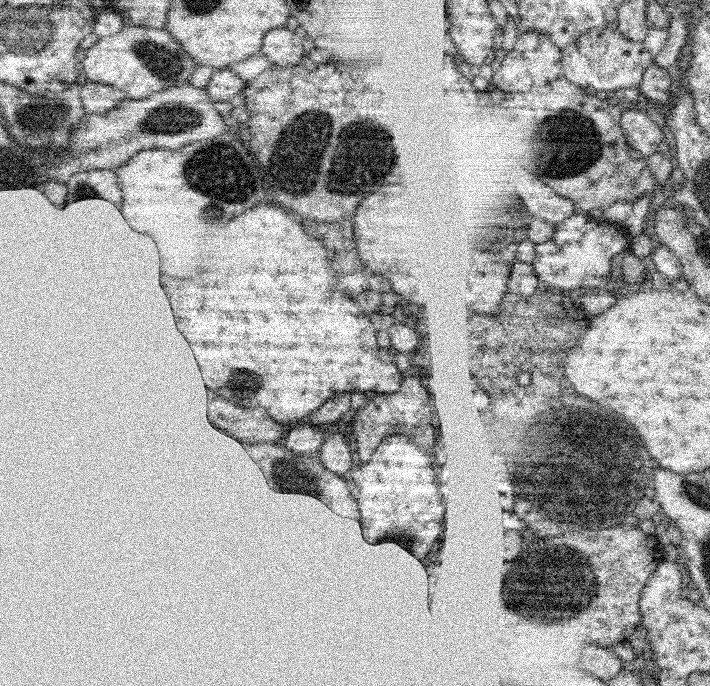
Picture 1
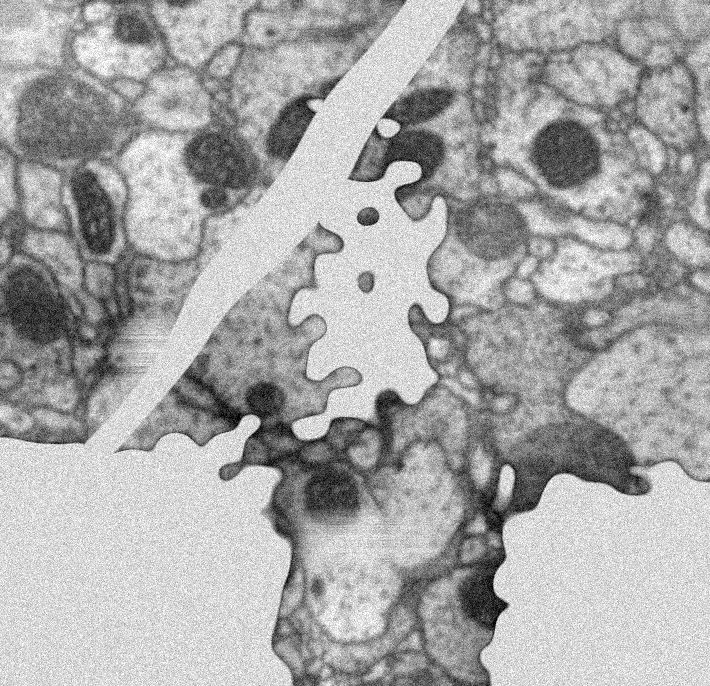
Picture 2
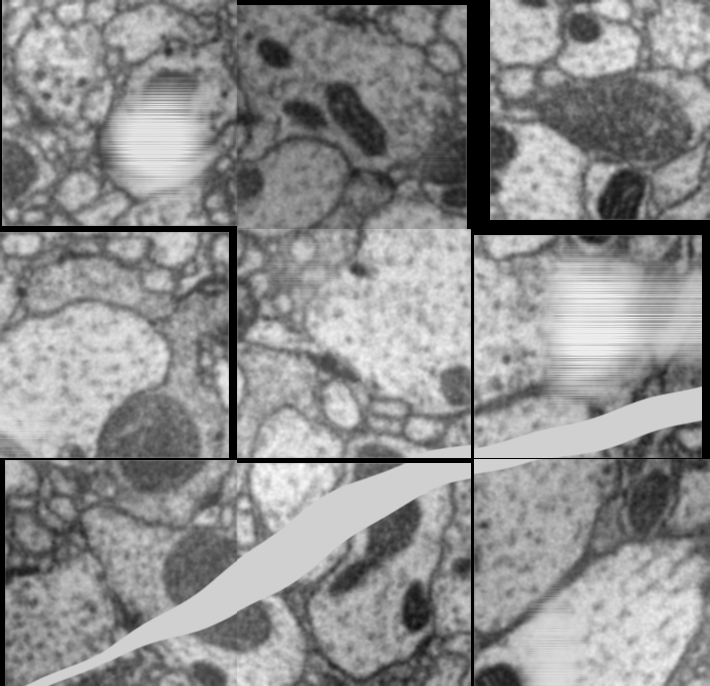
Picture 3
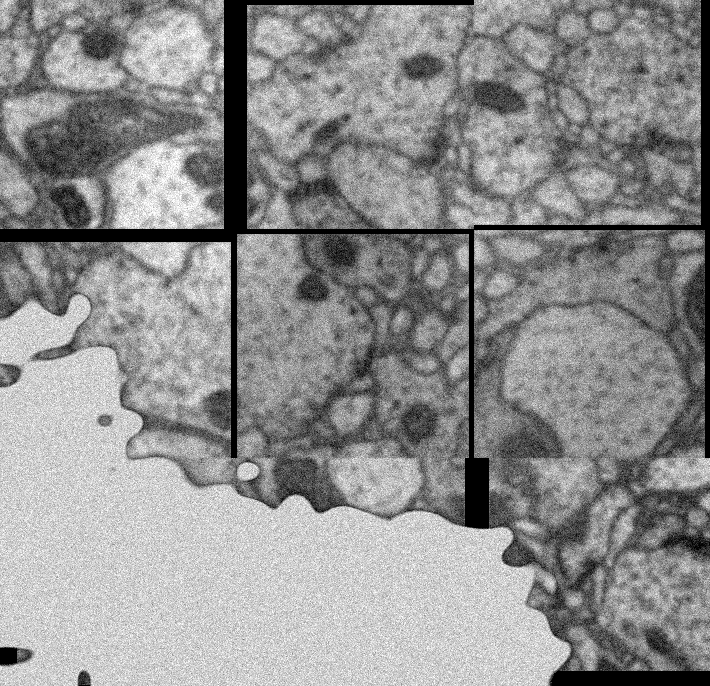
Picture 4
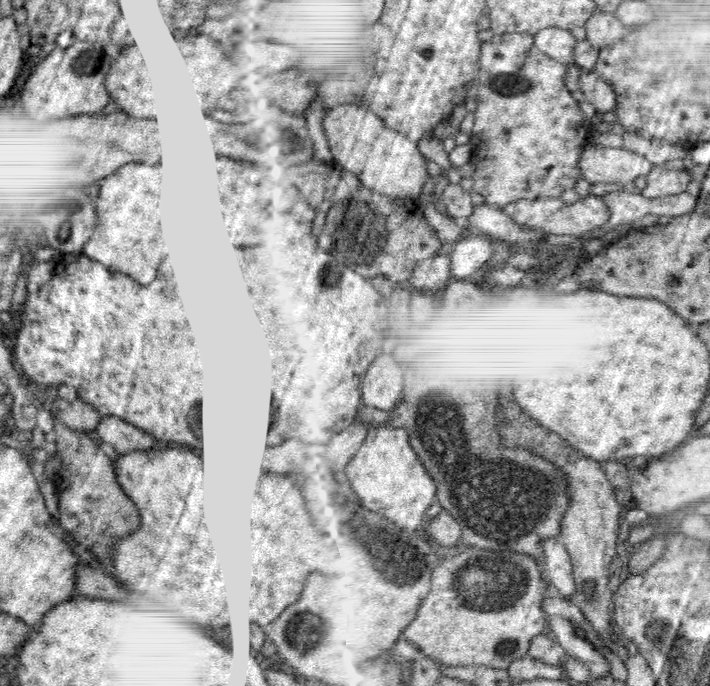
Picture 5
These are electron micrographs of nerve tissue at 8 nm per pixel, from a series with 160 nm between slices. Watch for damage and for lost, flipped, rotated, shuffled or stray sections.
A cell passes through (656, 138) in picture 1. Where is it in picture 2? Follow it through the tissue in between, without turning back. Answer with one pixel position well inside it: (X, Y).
(650, 151)

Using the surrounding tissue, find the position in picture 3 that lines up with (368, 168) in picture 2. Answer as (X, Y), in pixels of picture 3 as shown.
(348, 132)

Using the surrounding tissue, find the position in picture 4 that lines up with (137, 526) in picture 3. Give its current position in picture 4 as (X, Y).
(579, 515)

